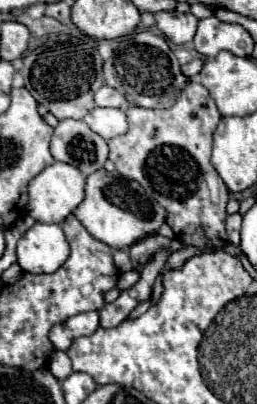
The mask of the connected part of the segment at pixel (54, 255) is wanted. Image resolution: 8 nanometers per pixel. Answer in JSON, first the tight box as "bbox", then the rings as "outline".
{"bbox":[18,223,70,273],"outline":[[[34,223],[18,241],[18,265],[28,273],[54,273],[70,255],[58,223]]]}

